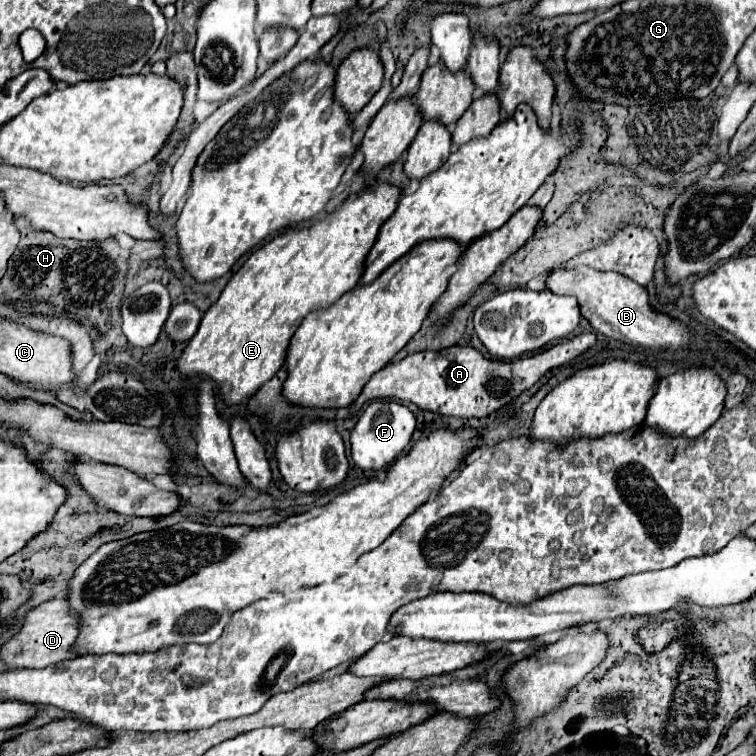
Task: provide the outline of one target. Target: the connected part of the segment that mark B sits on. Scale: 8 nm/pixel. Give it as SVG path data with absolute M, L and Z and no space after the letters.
M585 265L575 269L557 267L549 273L545 285L555 295L573 295L579 301L581 315L591 323L591 327L611 339L645 347L677 349L683 347L691 337L689 329L683 323L673 321L663 313L651 311L647 303L647 291L619 273L603 273Z

